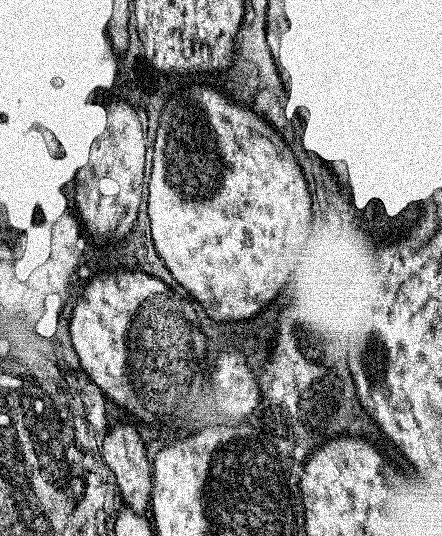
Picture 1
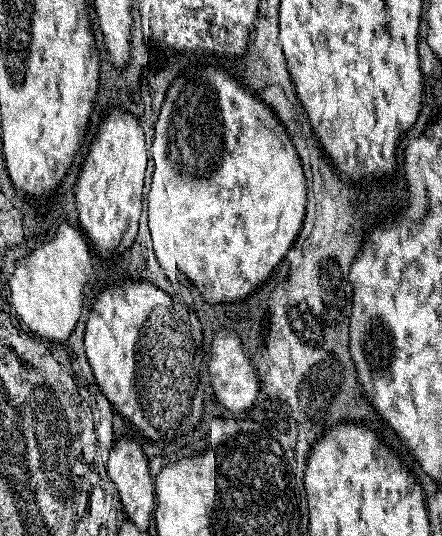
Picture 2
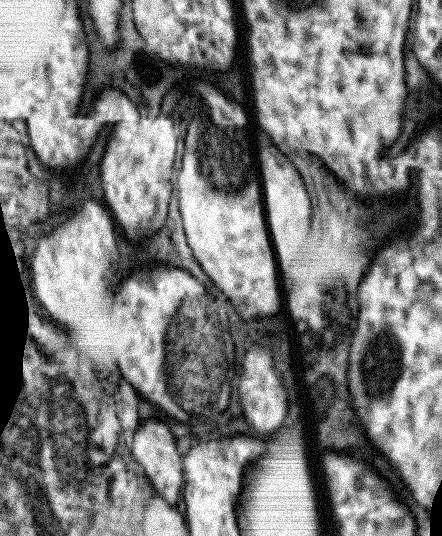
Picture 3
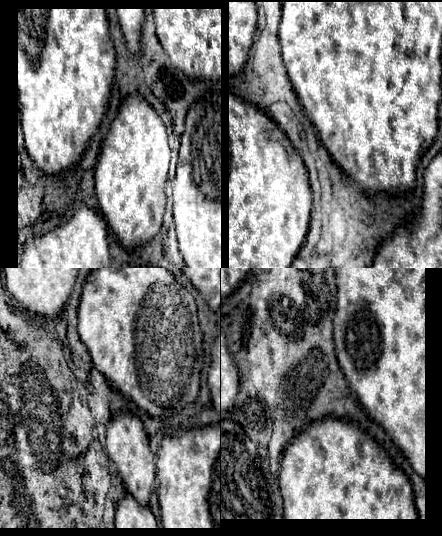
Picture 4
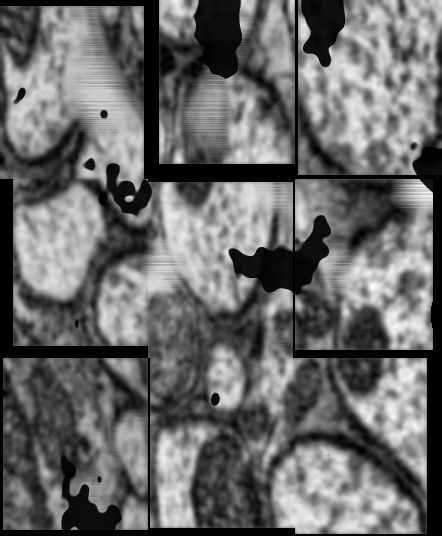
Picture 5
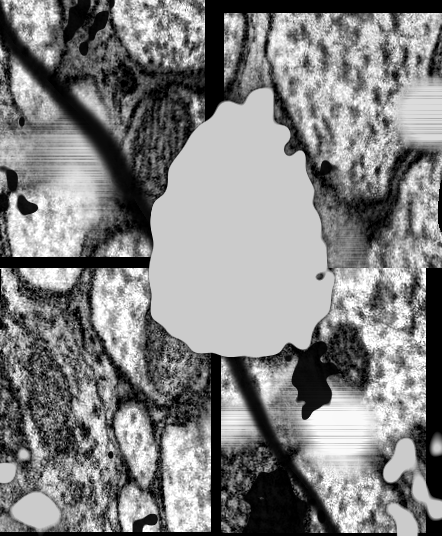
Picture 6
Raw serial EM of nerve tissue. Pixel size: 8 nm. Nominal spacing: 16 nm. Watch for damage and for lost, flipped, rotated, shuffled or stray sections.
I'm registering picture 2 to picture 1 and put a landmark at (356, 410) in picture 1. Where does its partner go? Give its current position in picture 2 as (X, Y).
(356, 397)

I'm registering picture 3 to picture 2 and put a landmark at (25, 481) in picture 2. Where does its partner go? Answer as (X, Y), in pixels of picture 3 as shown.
(36, 482)

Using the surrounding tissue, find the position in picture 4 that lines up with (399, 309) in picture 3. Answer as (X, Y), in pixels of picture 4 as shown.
(375, 288)

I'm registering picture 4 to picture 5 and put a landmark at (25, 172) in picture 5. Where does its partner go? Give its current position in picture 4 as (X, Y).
(49, 183)

